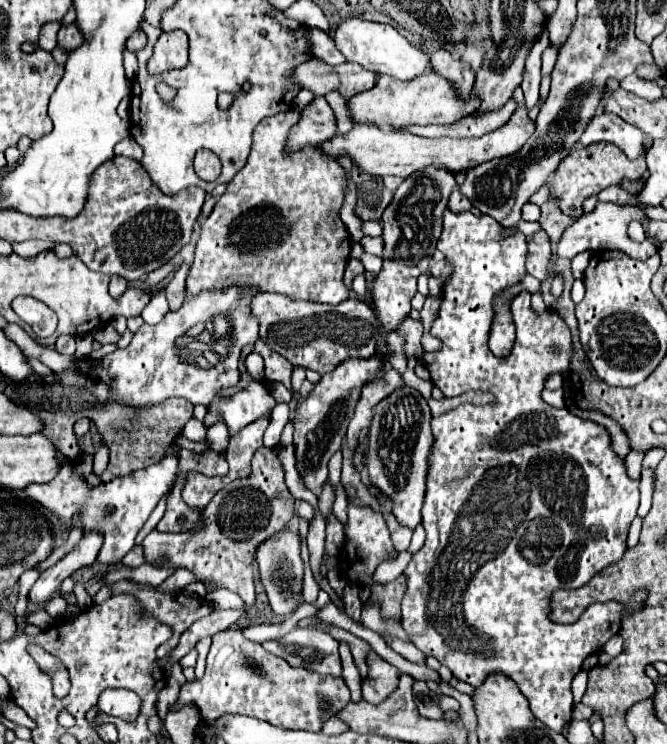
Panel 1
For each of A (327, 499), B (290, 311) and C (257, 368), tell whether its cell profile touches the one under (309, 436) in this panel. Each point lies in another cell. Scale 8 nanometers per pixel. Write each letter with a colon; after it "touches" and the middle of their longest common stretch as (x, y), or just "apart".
A: touches (323, 489)
B: touches (348, 358)
C: apart

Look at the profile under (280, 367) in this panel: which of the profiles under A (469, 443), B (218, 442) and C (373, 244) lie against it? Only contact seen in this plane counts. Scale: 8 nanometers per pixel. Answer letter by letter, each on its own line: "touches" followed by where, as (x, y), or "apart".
A: apart
B: apart
C: apart

